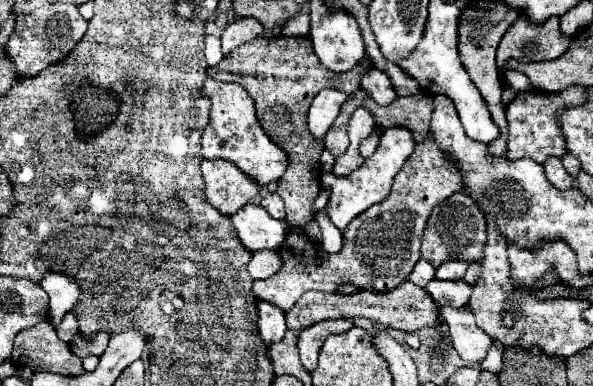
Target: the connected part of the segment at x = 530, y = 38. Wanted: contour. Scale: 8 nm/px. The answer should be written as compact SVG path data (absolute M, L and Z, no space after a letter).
M518 17L514 25L506 31L498 45L496 53L496 65L498 73L504 79L508 71L510 59L518 63L536 63L536 61L552 61L570 45L570 37L562 37L560 33L560 19L552 17L550 21L542 25L530 25L524 17Z

